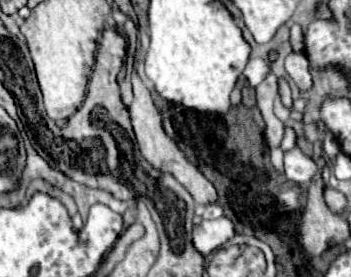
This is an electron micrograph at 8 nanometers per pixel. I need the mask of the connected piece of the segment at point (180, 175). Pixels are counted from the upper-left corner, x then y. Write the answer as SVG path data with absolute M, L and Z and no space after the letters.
M133 72L133 92L135 92L135 100L129 106L129 114L131 114L131 122L133 122L133 130L135 130L135 138L139 144L139 150L143 154L143 158L157 170L161 172L169 172L179 184L183 184L189 194L195 198L197 204L213 204L217 202L217 190L215 186L185 158L185 154L177 148L177 144L165 134L163 126L161 126L161 114L157 112L151 92L147 90L147 86L141 82L141 78L137 76L137 72Z

